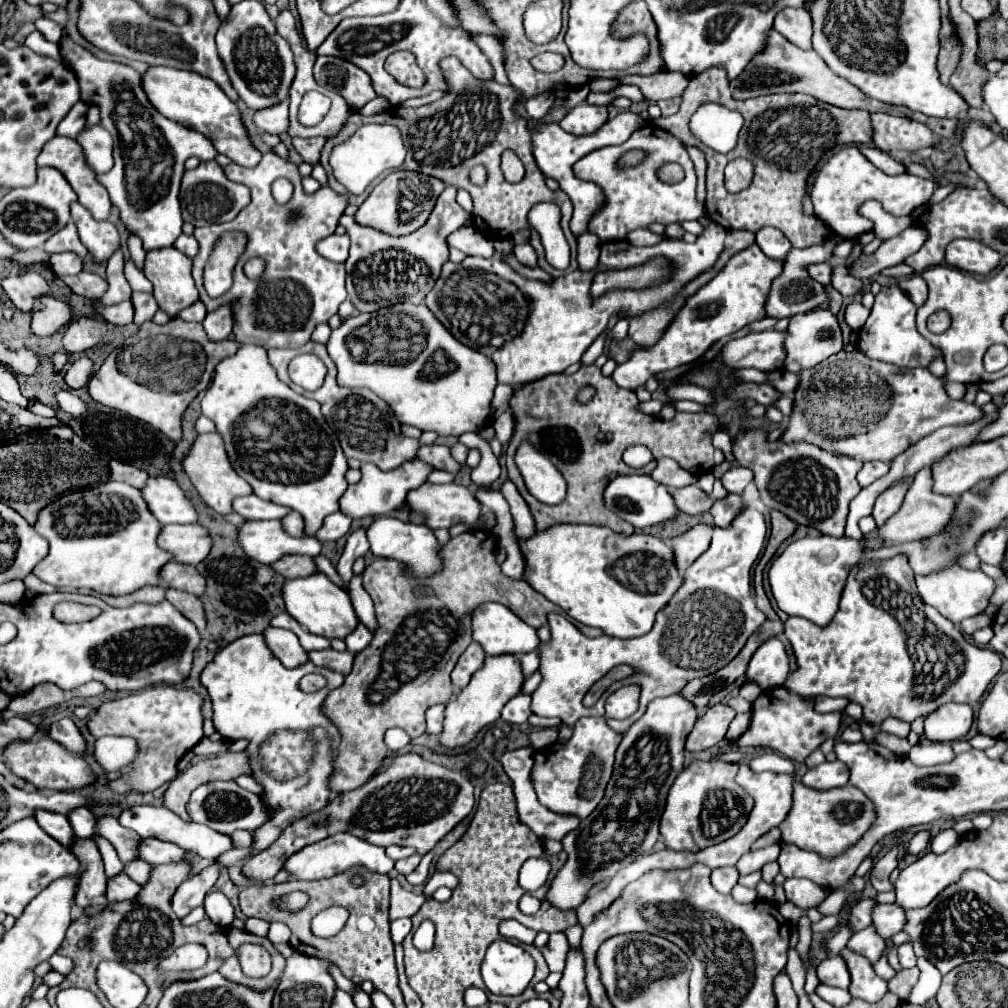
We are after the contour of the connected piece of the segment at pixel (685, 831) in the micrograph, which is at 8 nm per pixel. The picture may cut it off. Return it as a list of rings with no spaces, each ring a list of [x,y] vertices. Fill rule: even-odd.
[[[693,761],[687,765],[667,795],[667,805],[661,815],[661,835],[673,851],[699,851],[717,845],[741,831],[751,813],[753,799],[735,781],[737,763]]]

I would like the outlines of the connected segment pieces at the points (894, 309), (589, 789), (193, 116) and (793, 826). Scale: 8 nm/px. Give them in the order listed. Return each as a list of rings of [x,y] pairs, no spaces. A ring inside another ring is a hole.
[[[897,285],[881,287],[881,291],[875,295],[871,315],[859,331],[857,349],[863,351],[871,359],[887,361],[901,369],[927,367],[933,357],[941,355],[941,351],[935,349],[925,337],[921,337],[915,325],[915,313],[917,313],[917,307],[911,303],[911,299],[907,299],[907,295],[903,295],[903,291]]]
[[[585,717],[575,723],[573,737],[567,743],[555,743],[535,751],[531,781],[539,803],[553,813],[569,813],[585,819],[603,799],[605,785],[613,773],[615,749],[619,743],[621,735],[609,729],[603,717]]]
[[[149,67],[143,75],[141,75],[141,87],[149,99],[149,103],[167,119],[189,127],[193,131],[203,133],[207,139],[211,139],[211,143],[215,145],[215,149],[223,155],[227,155],[231,161],[253,169],[259,161],[261,161],[261,153],[255,151],[255,147],[251,145],[241,117],[239,117],[239,109],[237,105],[207,77],[193,73],[193,71],[181,71],[175,67]]]
[[[795,783],[793,807],[787,819],[779,825],[783,843],[793,843],[801,849],[815,851],[823,859],[835,859],[849,847],[853,847],[875,821],[873,803],[853,785],[845,785],[829,791],[813,791],[801,783]]]

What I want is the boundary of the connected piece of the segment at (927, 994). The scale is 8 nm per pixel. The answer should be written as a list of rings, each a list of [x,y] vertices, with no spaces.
[[[919,959],[917,967],[921,969],[921,977],[917,985],[913,987],[911,995],[905,999],[907,1003],[925,1003],[927,999],[935,997],[939,985],[941,985],[941,973],[937,971],[935,965],[931,965],[927,959]]]

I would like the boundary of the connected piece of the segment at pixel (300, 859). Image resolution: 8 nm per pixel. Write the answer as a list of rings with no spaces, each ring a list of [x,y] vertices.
[[[339,833],[339,835],[327,837],[327,839],[323,839],[323,841],[315,843],[315,845],[307,845],[301,851],[293,853],[285,861],[283,869],[293,879],[299,879],[299,881],[315,881],[315,879],[323,879],[323,877],[333,877],[333,875],[337,875],[341,871],[347,871],[349,867],[355,867],[355,865],[367,865],[367,869],[369,871],[375,871],[375,873],[391,873],[395,861],[385,855],[385,849],[383,847],[371,845],[371,843],[363,841],[363,839],[357,839],[357,837],[347,835],[347,833]]]

